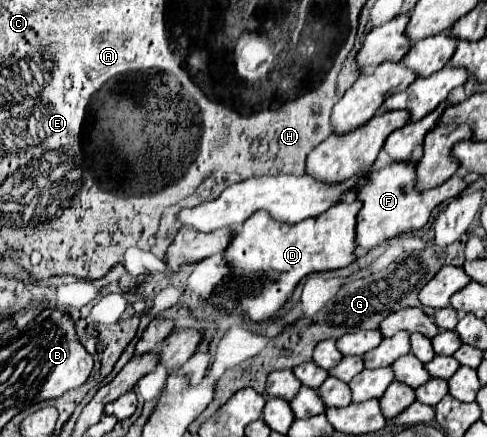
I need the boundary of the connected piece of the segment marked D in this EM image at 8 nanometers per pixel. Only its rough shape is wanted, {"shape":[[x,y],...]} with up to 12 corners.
{"shape":[[361,201],[279,225],[255,211],[211,301],[269,321],[303,277],[355,261]]}

